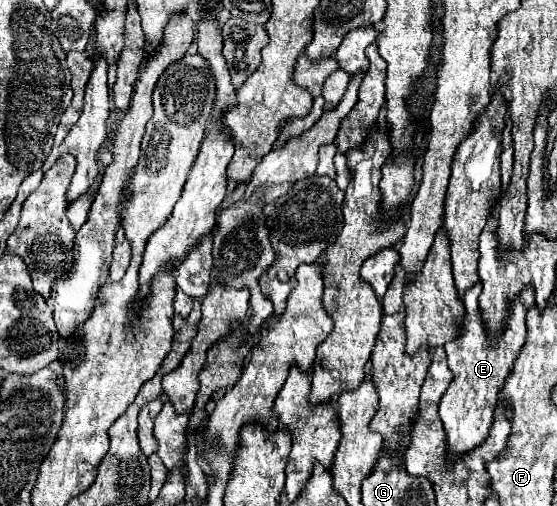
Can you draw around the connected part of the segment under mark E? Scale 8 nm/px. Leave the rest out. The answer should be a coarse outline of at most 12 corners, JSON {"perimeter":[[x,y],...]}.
{"perimeter":[[478,282],[464,294],[454,380],[442,396],[452,458],[488,436],[498,390],[526,338],[534,290],[514,298],[490,346]]}

